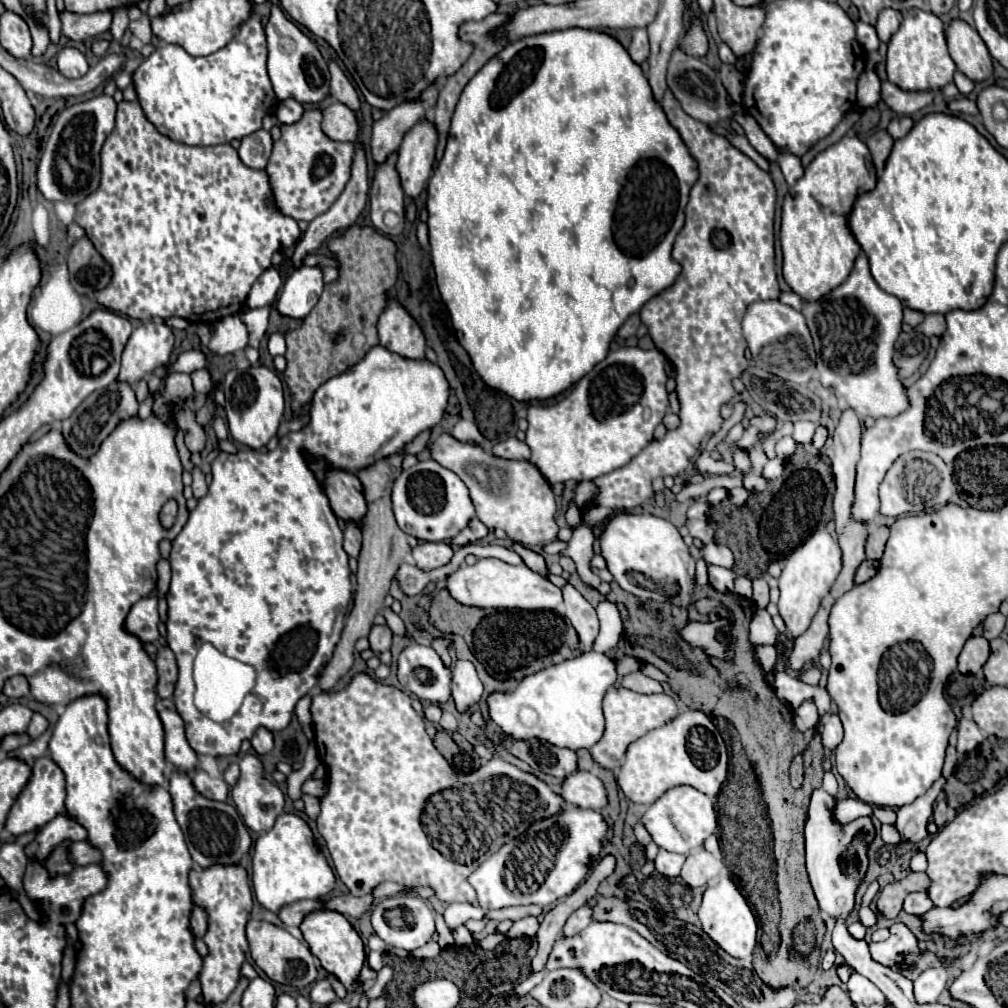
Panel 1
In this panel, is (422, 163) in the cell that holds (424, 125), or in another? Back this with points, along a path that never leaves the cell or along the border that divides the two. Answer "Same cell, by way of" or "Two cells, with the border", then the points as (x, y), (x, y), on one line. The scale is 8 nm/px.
Same cell, by way of (425, 145)

